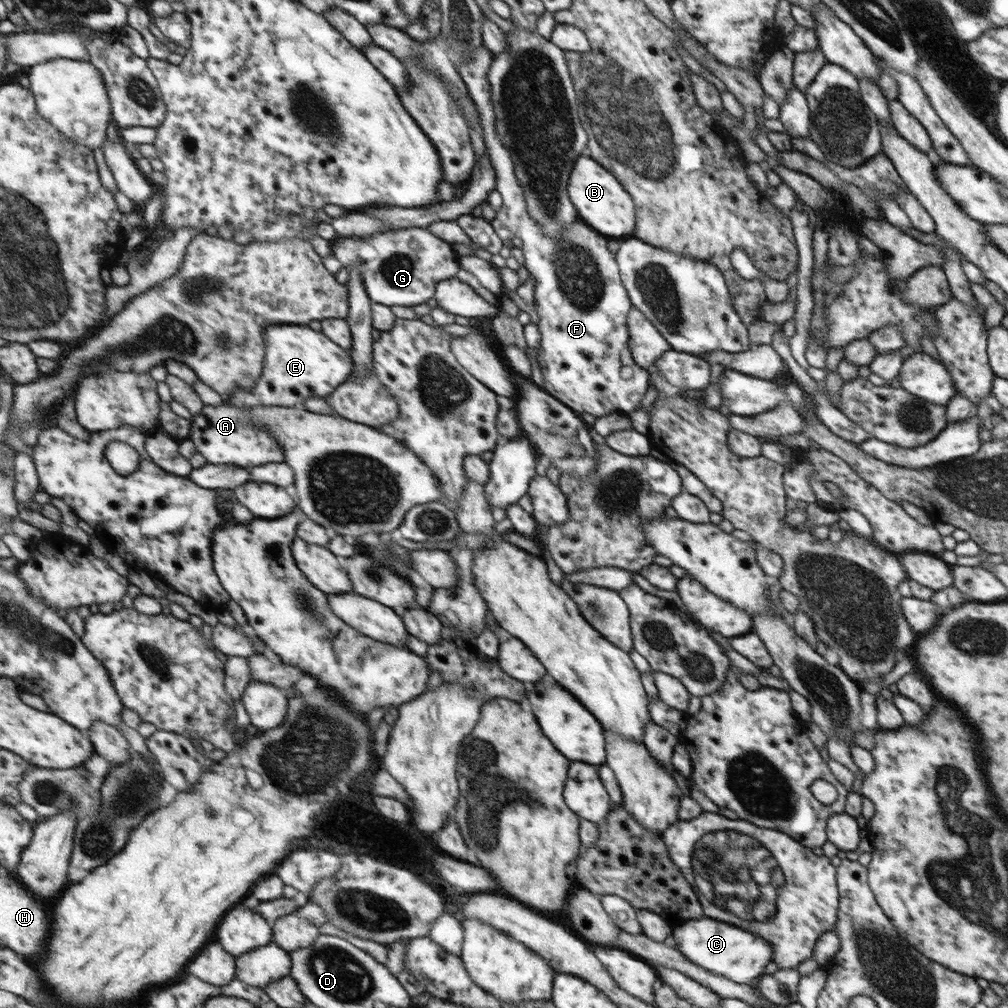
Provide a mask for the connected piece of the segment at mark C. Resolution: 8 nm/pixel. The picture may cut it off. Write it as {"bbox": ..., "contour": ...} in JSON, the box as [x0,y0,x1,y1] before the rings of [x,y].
{"bbox":[672,917,774,984],"contour":[[[710,917],[687,920],[672,928],[677,940],[676,949],[688,960],[702,966],[706,971],[724,976],[737,984],[755,984],[764,976],[764,970],[773,961],[774,949],[763,937],[754,936],[738,925],[728,924]]]}

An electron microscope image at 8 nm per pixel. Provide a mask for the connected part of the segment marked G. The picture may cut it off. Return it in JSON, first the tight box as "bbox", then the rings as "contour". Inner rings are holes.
{"bbox":[330,227,456,306],"contour":[[[418,227],[372,233],[365,237],[340,236],[330,242],[334,255],[346,266],[358,268],[367,296],[386,306],[416,306],[436,297],[437,284],[456,277],[456,252],[448,242]]]}

